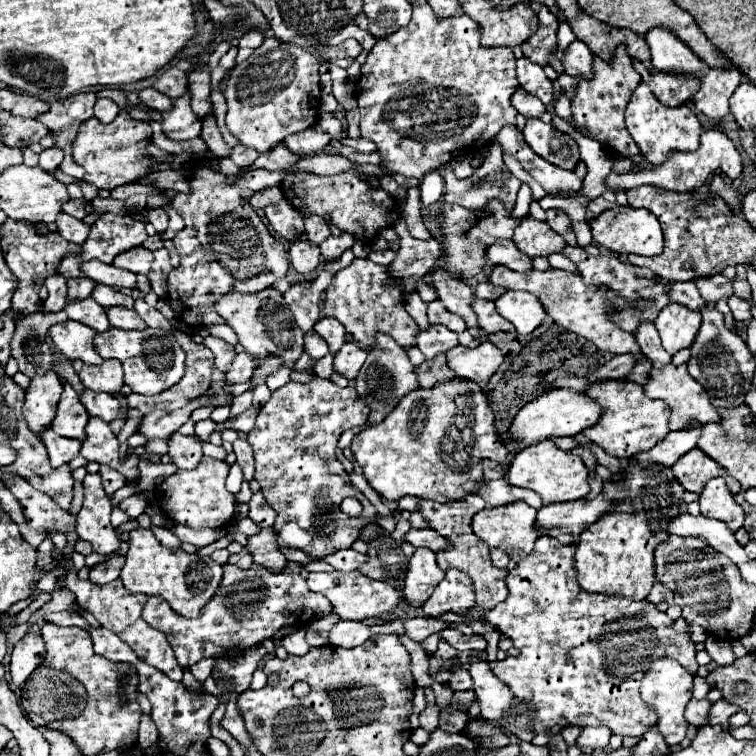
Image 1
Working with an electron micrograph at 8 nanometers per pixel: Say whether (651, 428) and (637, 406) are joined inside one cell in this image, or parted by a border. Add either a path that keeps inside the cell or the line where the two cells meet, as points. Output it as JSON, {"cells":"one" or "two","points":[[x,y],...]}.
{"cells":"one","points":[[658,428]]}

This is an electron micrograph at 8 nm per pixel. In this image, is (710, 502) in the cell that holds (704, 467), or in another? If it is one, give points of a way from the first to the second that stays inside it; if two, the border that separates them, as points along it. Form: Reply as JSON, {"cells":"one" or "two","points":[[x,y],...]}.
{"cells":"two","points":[[700,494],[713,477],[723,477],[729,491],[735,496]]}

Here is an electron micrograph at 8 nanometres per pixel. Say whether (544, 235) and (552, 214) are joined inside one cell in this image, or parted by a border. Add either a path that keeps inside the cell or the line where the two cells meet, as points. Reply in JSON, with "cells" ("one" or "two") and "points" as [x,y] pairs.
{"cells":"two","points":[[545,221],[555,233],[563,237],[566,244]]}

